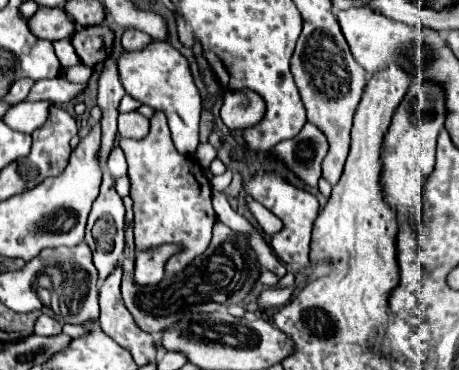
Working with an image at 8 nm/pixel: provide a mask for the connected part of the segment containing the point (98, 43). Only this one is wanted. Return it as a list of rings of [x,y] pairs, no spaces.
[[[106,24],[80,28],[72,36],[72,46],[76,48],[76,54],[82,58],[86,66],[104,62],[108,58],[108,52],[112,52],[112,44],[114,32]]]

